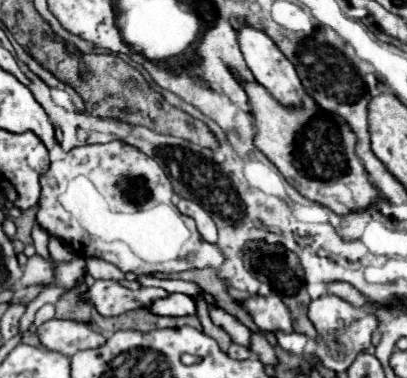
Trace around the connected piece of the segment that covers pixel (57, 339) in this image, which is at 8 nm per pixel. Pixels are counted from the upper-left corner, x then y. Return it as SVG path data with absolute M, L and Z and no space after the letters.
M52 318L40 324L36 334L44 350L60 352L66 358L72 358L78 350L92 350L106 344L104 334L92 330L86 322L76 322L76 320Z

